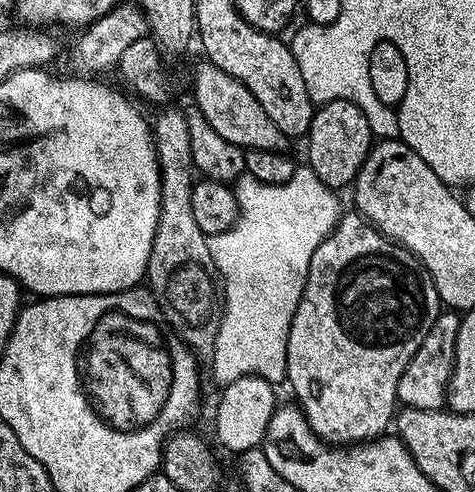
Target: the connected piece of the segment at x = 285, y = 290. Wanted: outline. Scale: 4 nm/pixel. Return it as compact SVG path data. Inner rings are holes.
M307 165L297 166L286 184L264 183L245 173L235 181L234 190L239 207L234 225L230 231L209 237L207 241L217 276L223 285L224 302L218 335L210 351L211 356L214 355L212 371L221 386L252 374L280 385L287 380L286 347L289 345L290 323L305 290L310 260L322 242L332 234L341 219L342 208L335 190L322 183Z

